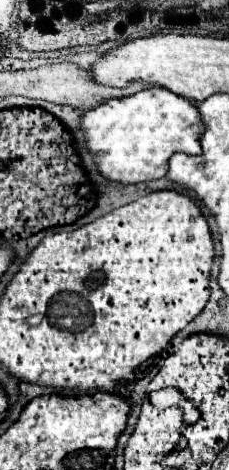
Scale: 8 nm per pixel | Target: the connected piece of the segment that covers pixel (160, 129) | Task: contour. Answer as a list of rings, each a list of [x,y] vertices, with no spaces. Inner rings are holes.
[[[152,87],[130,97],[108,99],[102,105],[84,109],[80,131],[92,153],[94,165],[104,179],[118,183],[154,181],[166,175],[168,159],[182,151],[200,155],[198,135],[202,131],[198,109],[188,99],[174,95],[164,87]]]

